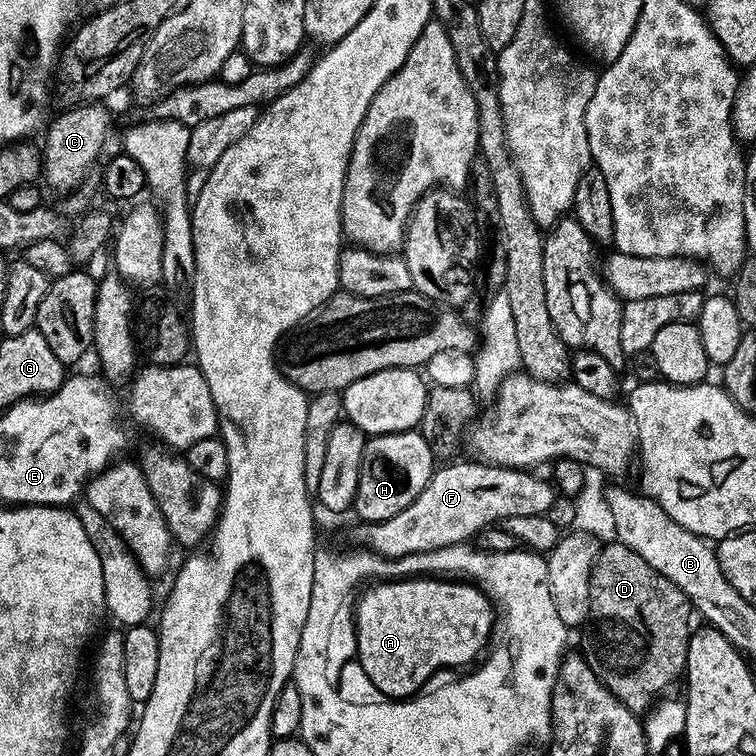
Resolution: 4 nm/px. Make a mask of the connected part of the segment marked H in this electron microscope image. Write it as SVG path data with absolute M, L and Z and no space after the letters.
M421 431L392 432L390 435L374 436L367 439L363 450L362 470L358 474L354 512L361 516L359 518L361 521L369 524L389 520L394 518L394 514L402 514L402 510L406 510L406 506L410 506L410 502L414 502L414 498L418 498L418 494L422 494L422 490L430 482L435 468L435 458Z

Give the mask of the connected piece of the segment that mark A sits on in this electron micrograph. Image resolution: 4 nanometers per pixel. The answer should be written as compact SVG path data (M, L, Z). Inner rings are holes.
M397 578L373 583L369 588L372 589L364 597L361 595L355 605L355 659L360 661L362 670L366 670L366 678L380 685L395 701L417 695L435 672L464 670L475 665L489 647L493 606L475 583L457 582L452 578Z

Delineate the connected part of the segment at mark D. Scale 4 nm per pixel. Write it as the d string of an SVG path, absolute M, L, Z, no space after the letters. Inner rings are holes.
M605 543L600 556L592 567L590 578L590 629L592 641L586 651L586 667L594 670L597 678L604 683L606 690L622 702L631 712L644 714L665 695L664 692L676 679L683 677L688 662L688 637L692 635L693 625L688 625L694 617L694 609L688 595L670 578L658 574L646 558L634 554L625 544Z

